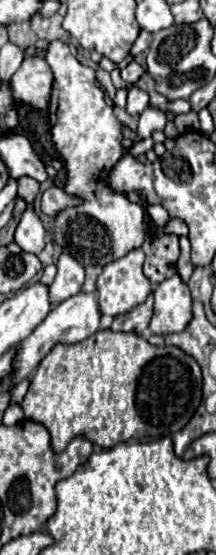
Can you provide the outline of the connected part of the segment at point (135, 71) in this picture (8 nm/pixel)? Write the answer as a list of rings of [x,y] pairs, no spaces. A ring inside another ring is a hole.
[[[134,59],[120,71],[120,75],[122,75],[122,79],[124,79],[126,83],[136,83],[142,73],[144,73],[144,69],[142,69]]]

